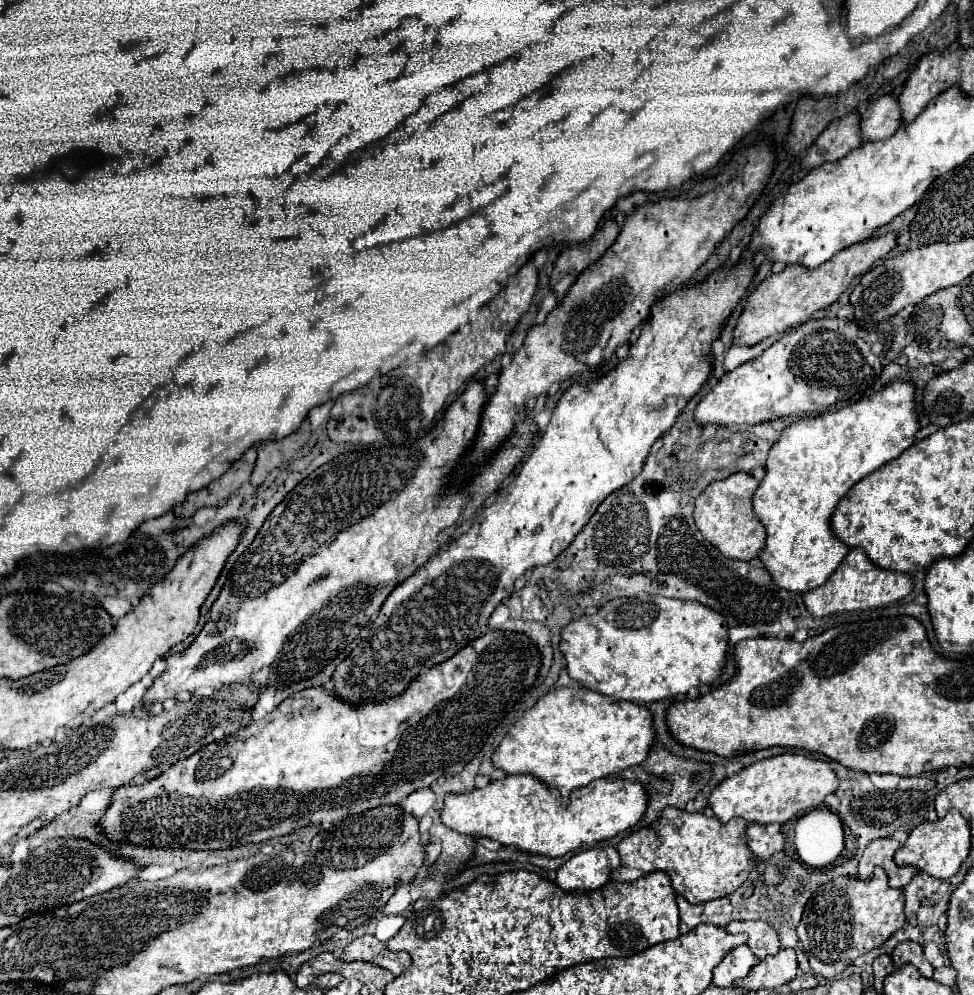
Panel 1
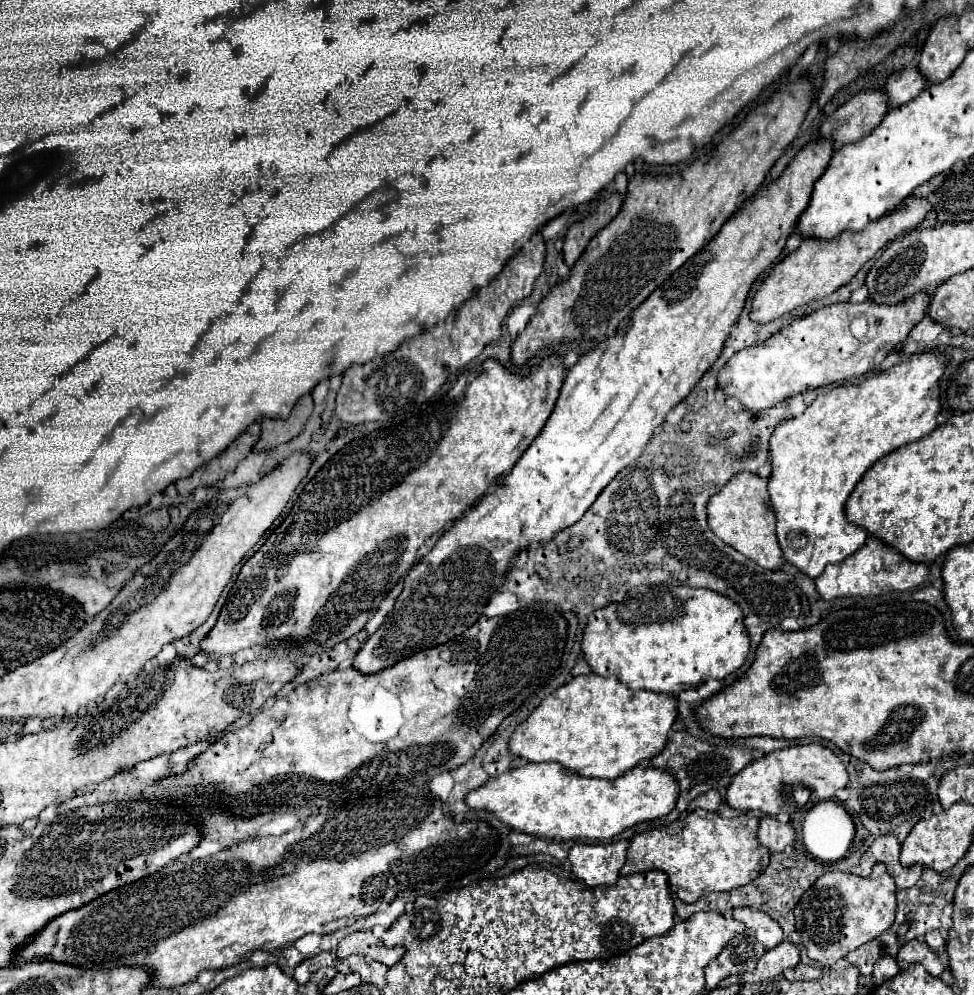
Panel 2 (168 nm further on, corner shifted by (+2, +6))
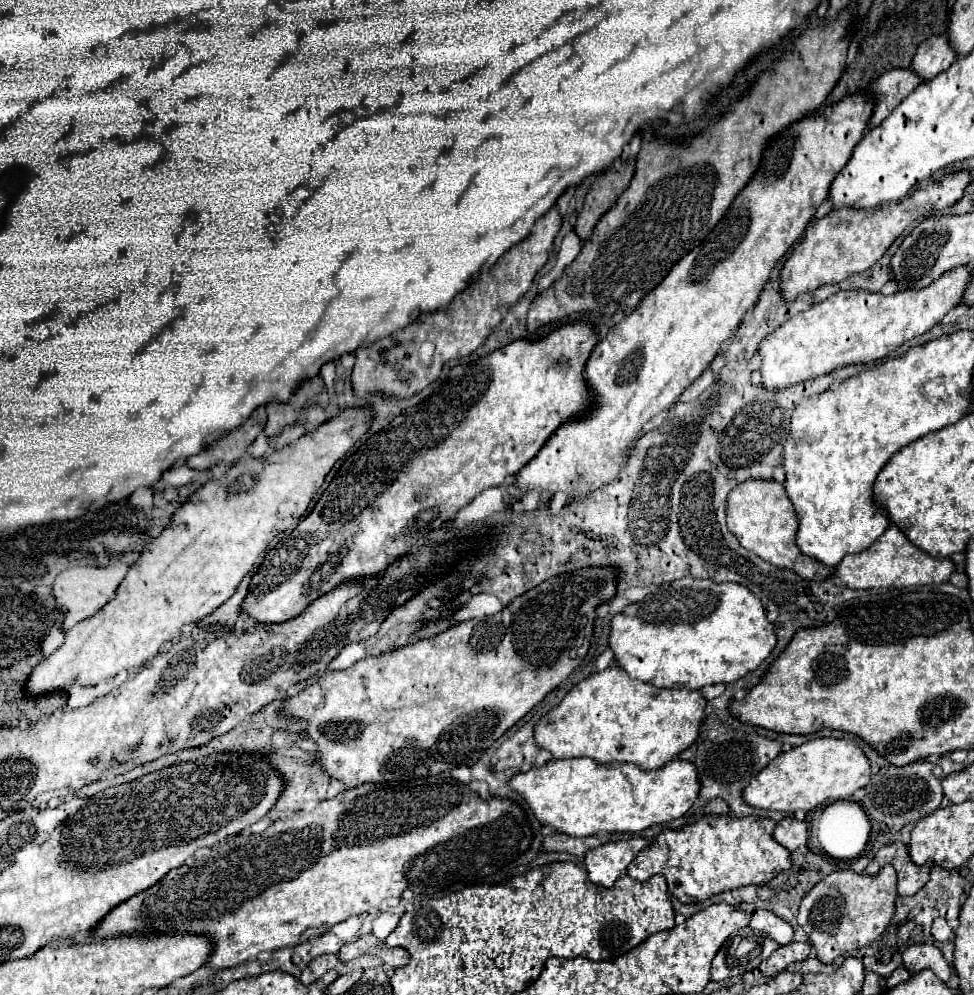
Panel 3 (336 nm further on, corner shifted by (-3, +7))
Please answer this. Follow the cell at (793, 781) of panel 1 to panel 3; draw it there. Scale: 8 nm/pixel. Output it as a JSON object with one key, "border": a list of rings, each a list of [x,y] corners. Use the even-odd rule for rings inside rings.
{"border":[[[814,738],[802,746],[782,752],[772,760],[744,790],[744,800],[750,806],[780,812],[810,812],[828,802],[846,800],[858,788],[870,782],[870,760],[864,750],[848,738]]]}

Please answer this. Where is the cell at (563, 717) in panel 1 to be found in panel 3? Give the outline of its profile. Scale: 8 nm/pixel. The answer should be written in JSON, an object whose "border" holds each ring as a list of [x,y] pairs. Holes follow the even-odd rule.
{"border":[[[610,666],[604,672],[596,672],[576,684],[558,708],[550,710],[534,728],[536,742],[546,748],[554,758],[580,758],[588,756],[598,762],[632,762],[644,770],[656,770],[674,760],[680,752],[694,744],[704,722],[706,698],[700,690],[680,687],[662,689],[632,680],[622,668]]]}

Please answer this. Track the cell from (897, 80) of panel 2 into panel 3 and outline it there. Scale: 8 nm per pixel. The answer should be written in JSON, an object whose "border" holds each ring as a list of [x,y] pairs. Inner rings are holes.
{"border":[[[938,34],[938,36],[930,36],[928,40],[924,40],[918,46],[916,56],[914,56],[910,66],[924,80],[930,80],[930,78],[938,76],[940,72],[948,70],[950,64],[956,60],[956,56],[958,54],[950,46],[948,36],[946,34]]]}

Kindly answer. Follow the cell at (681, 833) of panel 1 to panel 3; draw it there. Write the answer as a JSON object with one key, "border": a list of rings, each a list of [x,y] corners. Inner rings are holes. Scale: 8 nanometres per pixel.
{"border":[[[702,816],[696,824],[682,830],[664,830],[652,846],[632,860],[628,876],[644,882],[654,874],[662,874],[668,882],[668,892],[684,904],[698,904],[714,894],[748,884],[762,886],[794,866],[790,852],[774,840],[774,828],[776,822],[770,818]]]}

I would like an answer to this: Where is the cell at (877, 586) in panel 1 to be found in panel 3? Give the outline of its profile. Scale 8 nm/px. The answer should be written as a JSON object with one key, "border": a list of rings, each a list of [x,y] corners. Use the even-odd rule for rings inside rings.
{"border":[[[892,524],[866,552],[848,554],[836,566],[836,580],[844,582],[848,588],[906,588],[906,586],[924,586],[924,584],[942,584],[948,582],[954,572],[954,562],[950,558],[934,558],[920,548],[916,548],[904,532]]]}

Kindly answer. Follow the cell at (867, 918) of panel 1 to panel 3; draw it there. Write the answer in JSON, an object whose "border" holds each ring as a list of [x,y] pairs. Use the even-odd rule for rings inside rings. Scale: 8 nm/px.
{"border":[[[884,866],[880,874],[856,874],[852,870],[836,870],[820,880],[804,898],[798,912],[798,924],[808,934],[820,962],[830,964],[844,952],[862,948],[876,940],[894,916],[896,872]]]}

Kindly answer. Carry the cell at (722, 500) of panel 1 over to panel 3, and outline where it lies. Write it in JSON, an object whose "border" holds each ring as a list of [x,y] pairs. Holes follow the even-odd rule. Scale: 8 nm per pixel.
{"border":[[[746,480],[744,484],[736,486],[728,496],[728,528],[740,540],[744,548],[756,552],[762,560],[778,568],[788,568],[802,576],[804,580],[824,582],[834,574],[834,568],[824,566],[822,562],[804,556],[796,544],[798,532],[798,516],[792,502],[786,496],[784,484],[774,480]]]}

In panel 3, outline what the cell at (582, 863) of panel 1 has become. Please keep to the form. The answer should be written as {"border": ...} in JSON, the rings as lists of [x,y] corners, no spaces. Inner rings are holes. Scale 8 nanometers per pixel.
{"border":[[[630,838],[608,842],[600,848],[590,850],[584,860],[590,880],[606,888],[612,888],[614,882],[626,874],[628,864],[634,860],[634,856],[646,846],[650,846],[646,838]]]}

